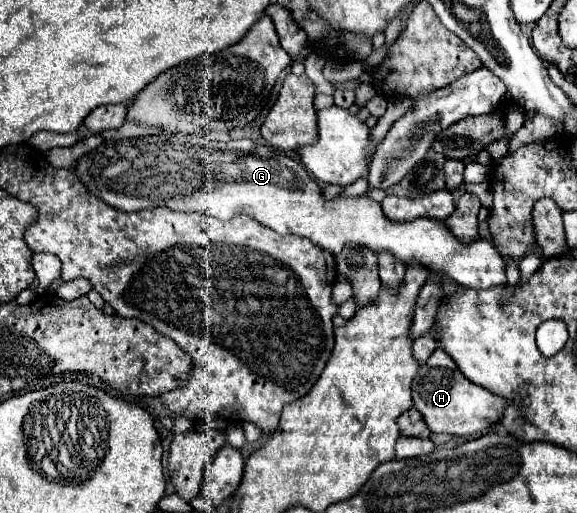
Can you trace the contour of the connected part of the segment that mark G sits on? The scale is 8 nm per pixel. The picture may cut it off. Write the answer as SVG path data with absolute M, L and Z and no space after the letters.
M161 133L137 139L121 139L121 141L107 141L89 155L83 155L73 169L81 181L107 205L119 211L141 211L147 207L169 207L173 211L201 211L213 215L217 219L231 219L235 215L249 215L255 221L271 227L279 235L301 235L323 247L325 251L339 255L345 243L367 245L375 253L387 249L399 261L419 261L433 273L443 273L449 279L457 281L467 289L489 289L507 283L505 277L505 259L499 257L495 245L485 239L477 239L471 243L461 243L457 237L447 231L447 227L437 219L419 217L407 223L393 223L389 221L381 205L371 197L345 197L345 199L331 199L325 201L321 197L321 185L305 171L305 167L291 159L289 155L269 147L269 145L255 145L251 139L239 141L211 141L199 135L185 135L185 133Z

